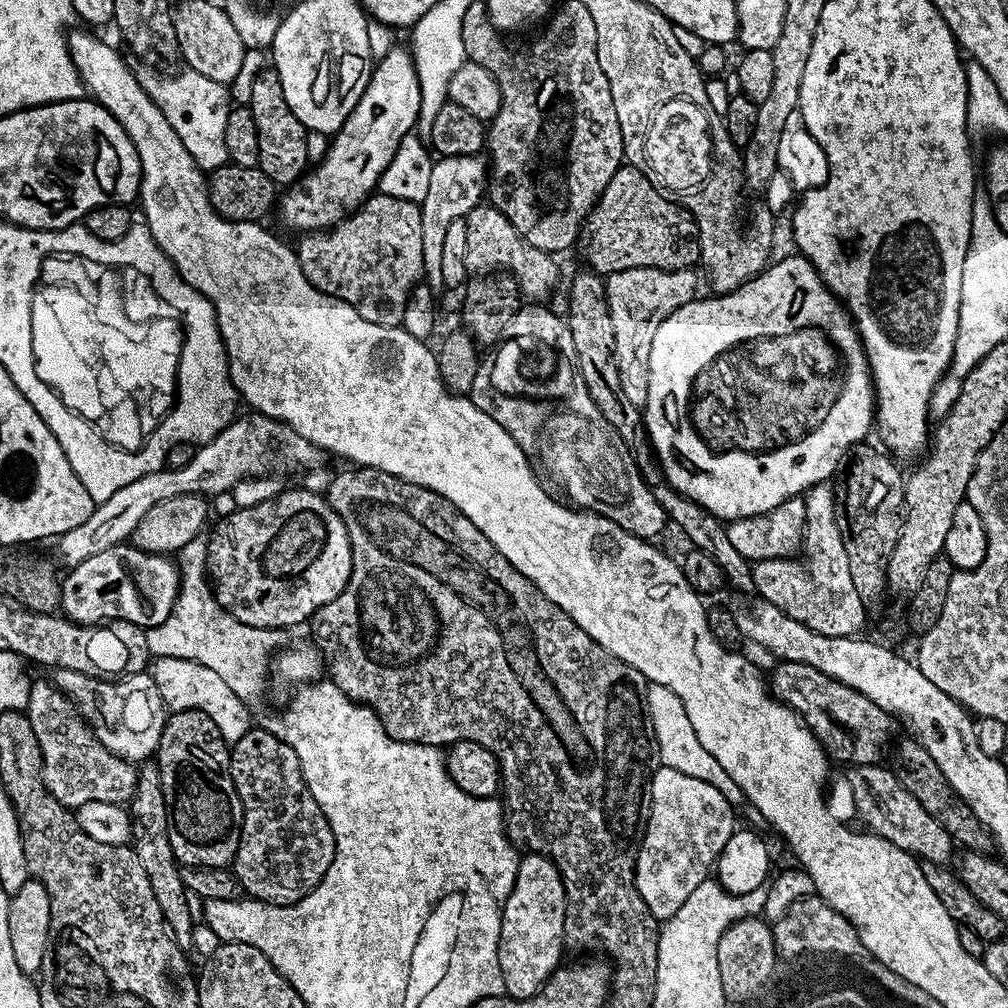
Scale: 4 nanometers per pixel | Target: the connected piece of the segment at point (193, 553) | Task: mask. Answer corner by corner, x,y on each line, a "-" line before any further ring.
207,535
190,538
190,542
180,548
180,591
176,594
176,601
166,622
147,629
148,650
156,658
165,656
197,660
202,666
214,670
214,674
218,674
218,678
222,678
222,682
226,682
226,686
230,686
230,690
234,690
234,694
238,694
245,704
255,706
264,696
264,683
268,676
270,680
270,657
277,651
276,644
285,643
285,633
279,628
246,626
230,615
218,603
206,579
207,558

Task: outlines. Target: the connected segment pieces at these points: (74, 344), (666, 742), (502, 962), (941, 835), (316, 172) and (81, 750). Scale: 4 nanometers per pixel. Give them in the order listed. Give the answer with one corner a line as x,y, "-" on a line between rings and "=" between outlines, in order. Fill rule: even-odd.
55,254
47,256
42,262
36,291
32,294
32,349
36,368
41,371
40,381
47,384
72,411
89,421
107,444
114,444
125,452
135,452
144,445
148,433
160,425
160,419
167,414
176,399
178,362
174,362
174,358
181,358
180,348
166,348
166,344
180,346
174,332
181,332
182,326
174,326
174,321
178,319
177,313
160,299
157,289
148,284
152,285
149,277
136,268
96,267
79,256
=
649,683
646,695
648,717
656,735
659,763
674,770
682,770
682,774
690,774
690,778
702,778
702,782
714,786
734,806
743,805
745,799
742,789
734,782
734,778
730,778
730,774
726,774
726,770
722,770
722,766
718,766
718,762
714,762
714,754
710,754
710,750
706,750
702,742
698,742
698,734
694,734
694,726
690,726
690,718
686,714
682,698
678,698
674,690
653,683
=
524,854
514,878
514,886
504,903
498,966
502,970
504,991
513,1000
530,998
561,967
560,952
564,946
564,915
568,899
564,893
564,880
546,856
=
883,763
857,764
851,769
853,772
846,776
856,816
861,820
863,827
875,836
886,838
899,849
931,864
949,865
956,851
953,837
946,831
936,818
930,815
924,806
903,787
902,782
895,776
892,769
=
395,46
373,67
372,77
368,79
362,98
358,98
354,110
348,115
339,132
331,137
324,159
299,181
298,186
289,187
288,197
285,200
283,197
279,201
278,213
280,212
281,218
284,219
285,226
301,228
299,231
304,234
328,230
339,224
353,210
359,208
369,196
377,191
380,176
390,166
404,136
417,127
419,118
420,87
412,54
407,47
=
34,680
29,685
24,709
30,718
39,749
42,750
41,776
48,792
69,810
90,802
129,803
137,784
137,769
131,761
118,758
96,738
88,722
72,711
72,703
51,681

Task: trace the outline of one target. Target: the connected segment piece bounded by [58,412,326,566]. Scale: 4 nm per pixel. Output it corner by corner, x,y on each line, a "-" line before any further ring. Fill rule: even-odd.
252,412
247,415
237,415
232,424
226,426
226,430
222,430
222,434
218,434
210,442
199,445
194,458
190,458
190,462
186,462
186,466
146,474
142,478
130,482
130,486
122,486
122,490
114,490
114,494
110,494
110,498
106,498
106,502
96,504
90,518
86,518
86,522
82,522
82,526
74,526
74,530
59,537
58,544
60,544
61,554
64,555
65,565
81,564
86,562
86,558
94,558
94,554
102,554
102,550
110,550
114,546
125,543
134,534
138,522
142,522
142,517
151,508
158,506
158,502
166,502
166,498
178,498
178,494
194,494
213,498
212,496
220,496
223,492
224,495
231,493
236,484
243,480
264,478
269,474
280,474
276,472
292,472
295,468
311,470
321,467
325,463
325,453
321,452
318,446
298,435
287,424
281,424
280,421
264,416
260,412

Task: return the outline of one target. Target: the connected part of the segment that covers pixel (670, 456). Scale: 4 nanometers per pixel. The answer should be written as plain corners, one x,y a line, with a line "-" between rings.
793,254
777,264
769,263
764,271
747,280
741,288
709,297
709,300
693,298
689,304
683,304
681,308
674,310
674,314
666,317
662,326
658,326
658,334
654,334
654,342
650,342
650,378
642,415
652,451
656,453
656,463
668,485
686,498
698,502
698,506
710,510
710,514
714,514
719,520
731,522
747,516
766,514
792,496
801,495
816,484
831,481
836,467
845,463
846,457
867,437
864,435
871,428
873,431
874,389
872,372
868,368
868,355
864,352
863,340
856,333
852,315
825,286
824,279
806,257

